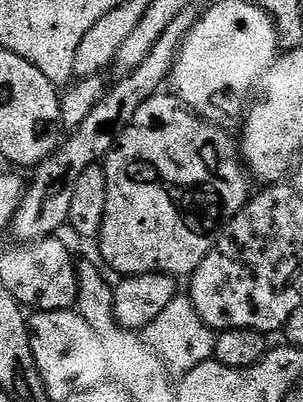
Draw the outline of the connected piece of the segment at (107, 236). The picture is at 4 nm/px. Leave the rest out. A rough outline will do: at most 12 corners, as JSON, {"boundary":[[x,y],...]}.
{"boundary":[[151,97],[106,158],[103,264],[191,278],[249,200],[228,129]]}

